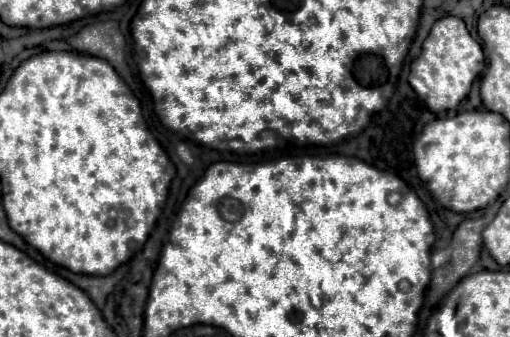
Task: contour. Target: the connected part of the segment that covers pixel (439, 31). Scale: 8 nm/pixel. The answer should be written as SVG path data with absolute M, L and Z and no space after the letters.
M441 17L435 21L429 37L423 43L421 55L411 63L409 85L425 101L433 113L453 111L467 97L473 79L483 71L485 57L481 45L469 35L459 17Z

